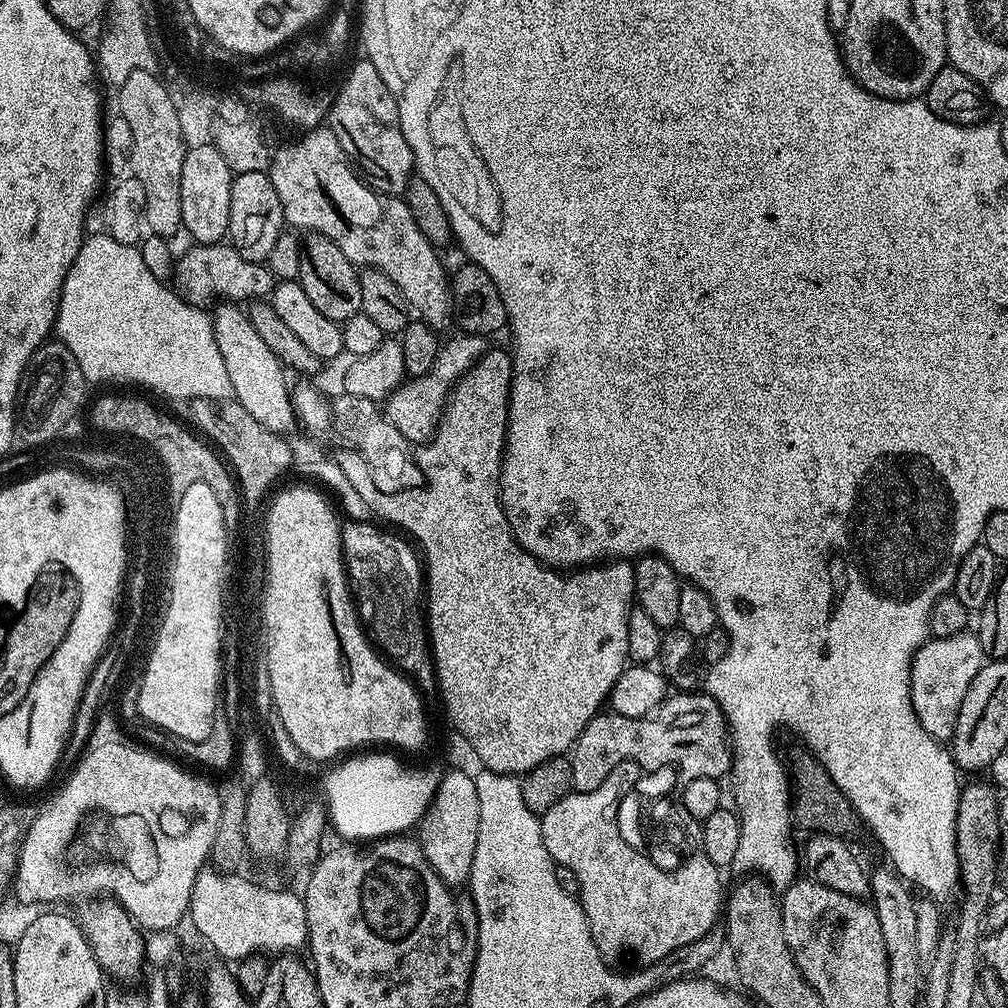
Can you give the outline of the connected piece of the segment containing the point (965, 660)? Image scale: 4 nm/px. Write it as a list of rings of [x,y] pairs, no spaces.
[[[968,635],[929,638],[916,651],[916,657],[912,660],[910,698],[914,706],[914,714],[918,714],[918,722],[922,722],[922,730],[926,730],[926,734],[941,742],[951,741],[956,733],[962,698],[966,698],[966,690],[970,690],[970,682],[974,682],[974,674],[978,674],[978,670],[986,662],[979,635]]]

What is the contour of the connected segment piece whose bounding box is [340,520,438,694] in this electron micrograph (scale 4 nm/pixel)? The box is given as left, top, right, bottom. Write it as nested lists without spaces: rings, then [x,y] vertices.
[[[356,520],[345,523],[340,530],[340,542],[344,549],[346,575],[356,605],[356,615],[359,616],[368,639],[399,671],[415,681],[421,693],[435,693],[438,688],[436,662],[432,658],[430,637],[426,631],[425,617],[422,615],[422,568],[421,565],[420,568],[416,565],[416,556],[412,553],[413,545],[407,539],[396,536],[379,532],[372,524],[359,524]]]

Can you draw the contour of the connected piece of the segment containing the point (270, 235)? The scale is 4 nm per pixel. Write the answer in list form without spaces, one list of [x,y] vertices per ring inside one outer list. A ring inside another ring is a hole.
[[[241,172],[232,181],[230,190],[230,222],[228,236],[233,248],[255,264],[267,261],[274,242],[285,231],[282,202],[278,202],[278,190],[267,172]]]

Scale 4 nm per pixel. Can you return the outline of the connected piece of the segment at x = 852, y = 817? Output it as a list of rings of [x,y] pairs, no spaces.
[[[796,746],[789,756],[786,756],[786,768],[790,773],[791,783],[794,785],[794,820],[797,825],[801,824],[812,834],[826,836],[839,836],[852,838],[856,827],[861,827],[862,821],[852,808],[852,803],[838,790],[834,778],[818,762],[818,758],[812,755],[807,748]]]

